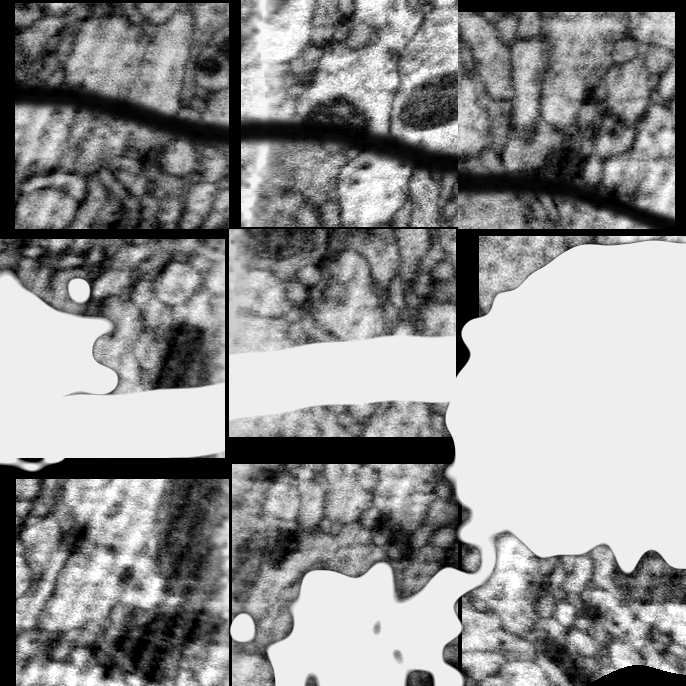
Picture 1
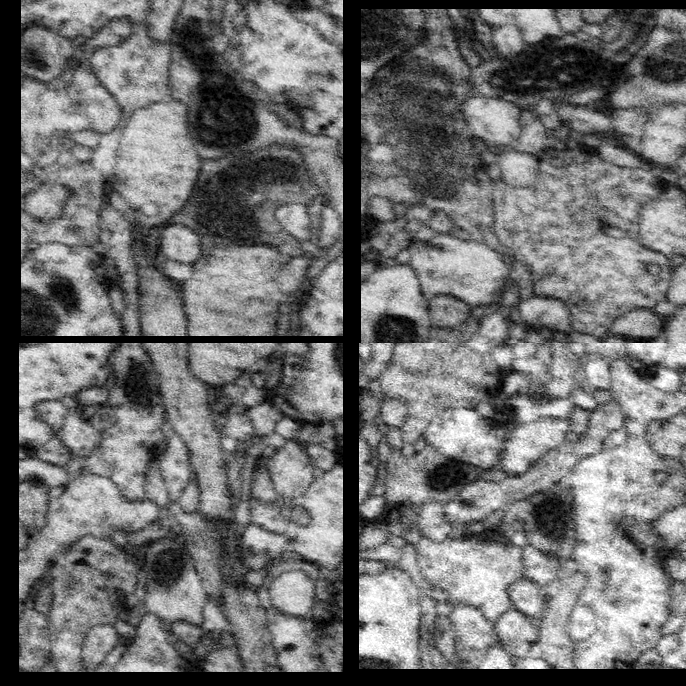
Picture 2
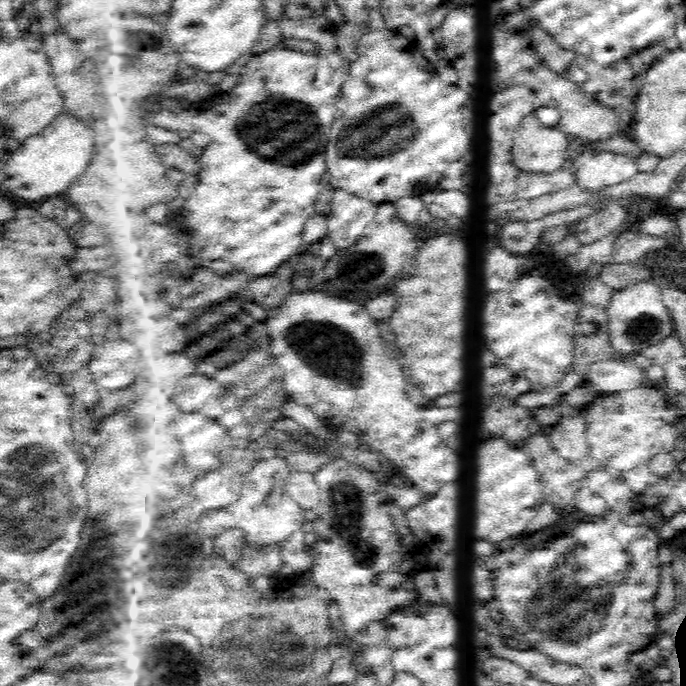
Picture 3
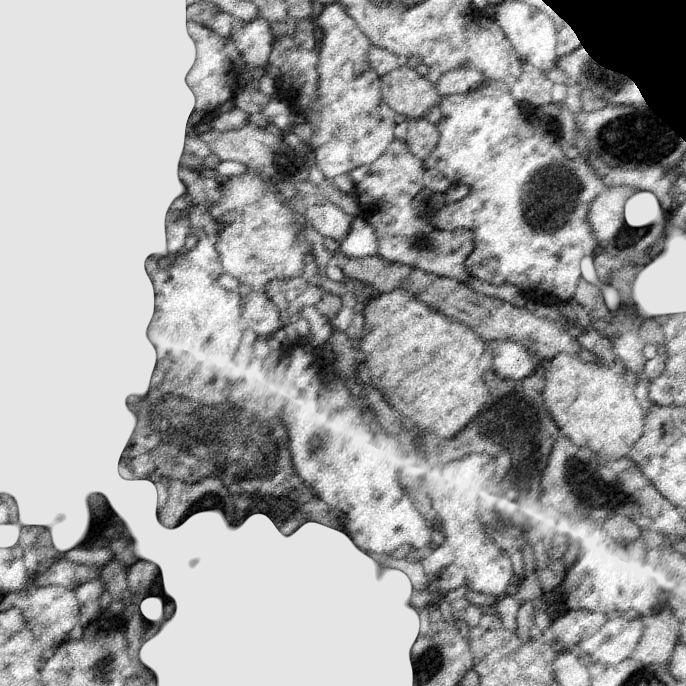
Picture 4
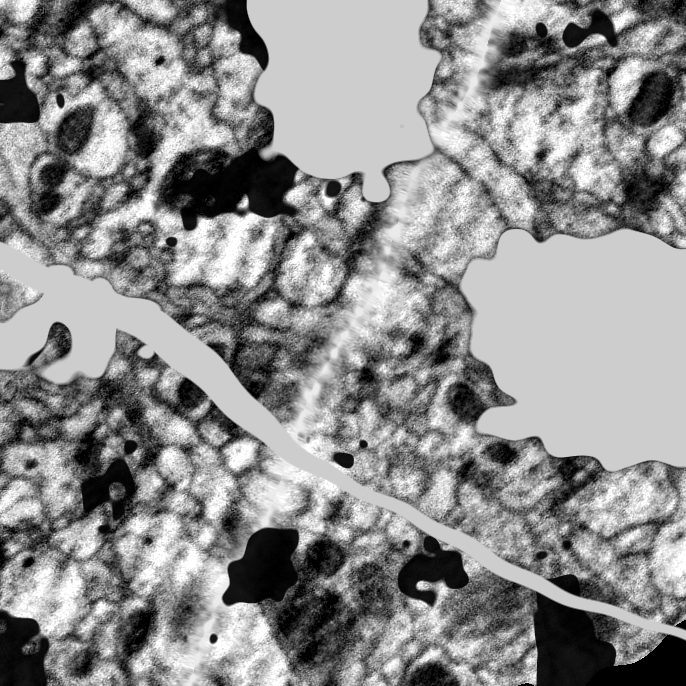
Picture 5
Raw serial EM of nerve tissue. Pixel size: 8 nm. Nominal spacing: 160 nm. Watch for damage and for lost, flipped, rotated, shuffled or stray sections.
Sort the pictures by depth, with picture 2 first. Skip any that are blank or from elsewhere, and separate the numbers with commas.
2, 4, 1, 5, 3

